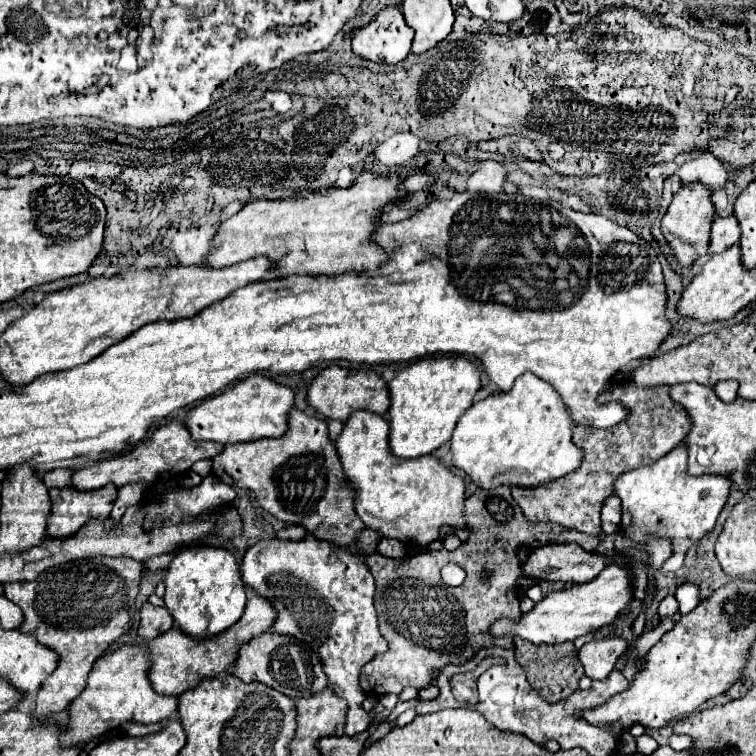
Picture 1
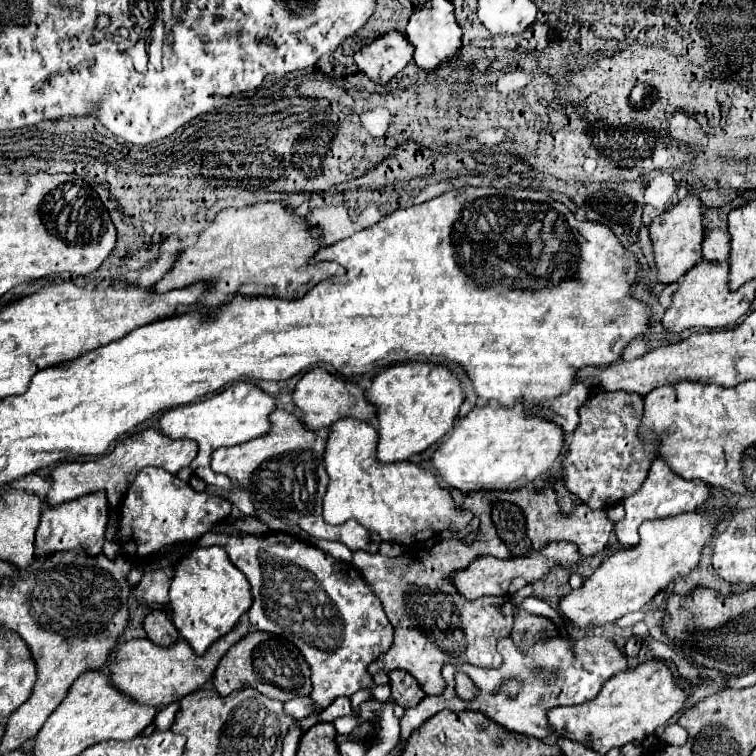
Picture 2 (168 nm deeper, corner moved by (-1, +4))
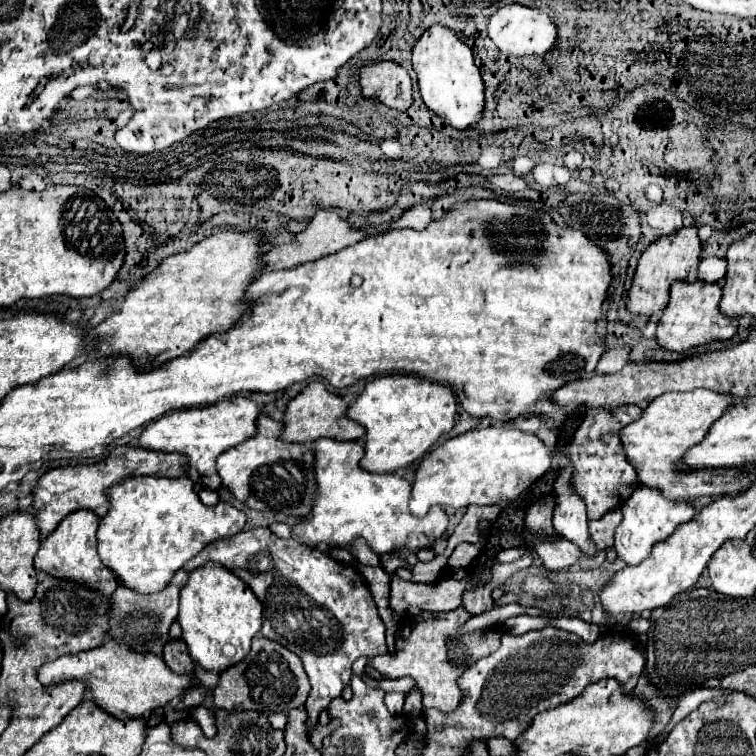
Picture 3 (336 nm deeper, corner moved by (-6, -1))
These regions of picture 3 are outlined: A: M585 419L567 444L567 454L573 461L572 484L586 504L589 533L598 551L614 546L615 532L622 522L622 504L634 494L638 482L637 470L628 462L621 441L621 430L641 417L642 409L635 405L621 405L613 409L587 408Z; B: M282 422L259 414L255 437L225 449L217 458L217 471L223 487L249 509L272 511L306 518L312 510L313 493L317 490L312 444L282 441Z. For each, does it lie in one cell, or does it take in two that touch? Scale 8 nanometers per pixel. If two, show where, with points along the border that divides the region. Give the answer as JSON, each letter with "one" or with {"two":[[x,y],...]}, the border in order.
{"A":{"two":[[620,508],[613,508],[599,517],[589,520]]},"B":"one"}

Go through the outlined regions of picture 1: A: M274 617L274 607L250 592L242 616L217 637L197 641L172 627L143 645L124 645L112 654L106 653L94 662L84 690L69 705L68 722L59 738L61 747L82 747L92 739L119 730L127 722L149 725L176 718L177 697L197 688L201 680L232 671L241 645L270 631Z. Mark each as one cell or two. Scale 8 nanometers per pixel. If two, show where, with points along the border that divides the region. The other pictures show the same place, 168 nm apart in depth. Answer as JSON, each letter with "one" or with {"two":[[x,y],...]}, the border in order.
{"A":{"two":[[144,644],[148,652],[148,683],[157,693],[176,697]]}}

